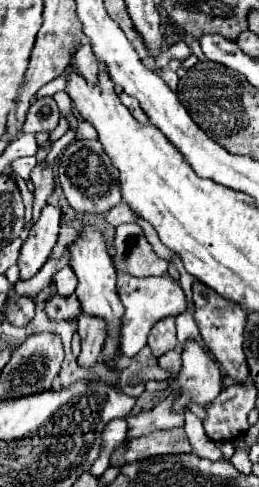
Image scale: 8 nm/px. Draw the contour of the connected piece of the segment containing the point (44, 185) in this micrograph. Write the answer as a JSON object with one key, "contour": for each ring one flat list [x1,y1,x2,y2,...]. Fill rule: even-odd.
{"contour":[[37,165,37,167,31,171,31,181,33,181,33,195,35,195,33,219,31,219,31,221,37,221,43,205,47,203,51,191,53,191,53,187,55,187,55,177,53,177,51,167]]}

